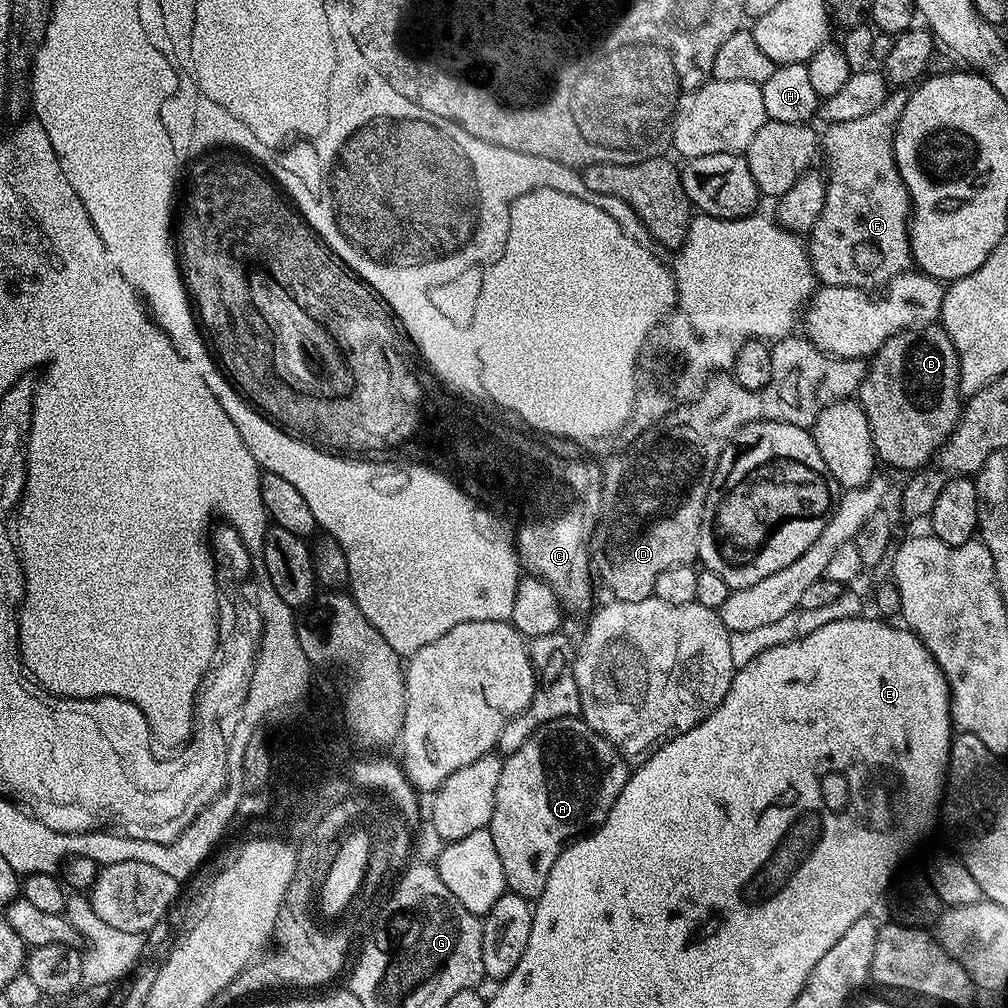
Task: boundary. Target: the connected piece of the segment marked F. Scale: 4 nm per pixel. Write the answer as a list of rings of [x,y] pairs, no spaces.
[[[893,91],[888,99],[882,102],[882,106],[878,106],[878,110],[862,114],[862,118],[850,118],[850,122],[828,124],[825,132],[822,132],[822,152],[823,155],[824,152],[828,155],[828,168],[826,167],[828,189],[822,214],[818,214],[818,222],[806,240],[812,274],[821,285],[829,288],[842,286],[880,290],[895,276],[913,267],[910,239],[912,199],[908,197],[908,191],[902,182],[902,174],[894,158],[896,124],[900,121],[908,97],[907,91]]]

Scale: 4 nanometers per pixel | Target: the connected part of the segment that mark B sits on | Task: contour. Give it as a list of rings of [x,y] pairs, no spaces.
[[[933,322],[918,328],[908,328],[905,332],[891,336],[870,357],[868,373],[860,383],[858,403],[870,422],[870,434],[881,465],[905,468],[905,473],[908,474],[924,467],[934,453],[952,437],[962,411],[960,363],[948,331],[939,323]]]

